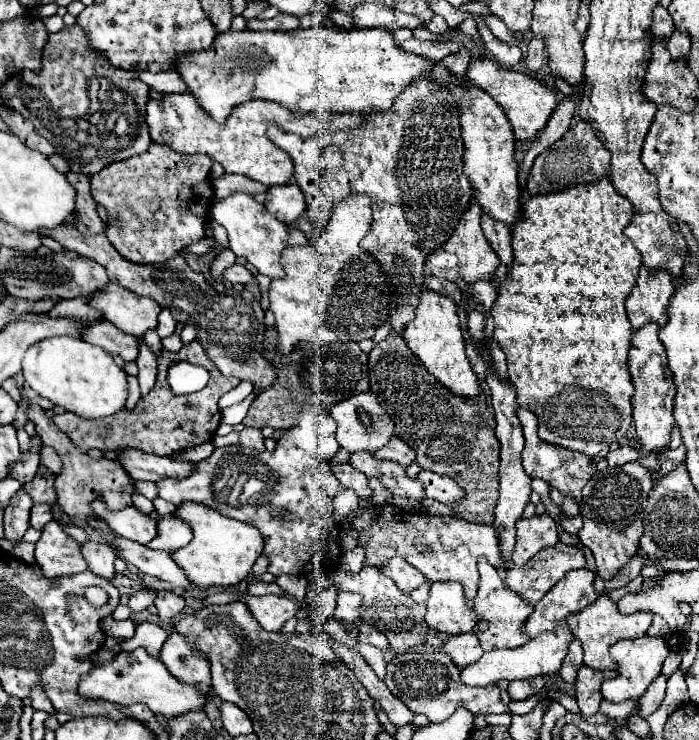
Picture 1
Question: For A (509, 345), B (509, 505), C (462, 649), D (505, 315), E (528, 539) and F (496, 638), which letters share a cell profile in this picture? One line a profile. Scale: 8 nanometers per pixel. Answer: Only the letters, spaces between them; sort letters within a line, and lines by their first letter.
A D
B
C
E
F

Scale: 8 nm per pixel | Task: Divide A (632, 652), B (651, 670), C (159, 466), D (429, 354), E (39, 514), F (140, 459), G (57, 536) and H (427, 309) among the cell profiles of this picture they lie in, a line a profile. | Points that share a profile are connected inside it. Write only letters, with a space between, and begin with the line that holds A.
A B
C F
D H
E
G

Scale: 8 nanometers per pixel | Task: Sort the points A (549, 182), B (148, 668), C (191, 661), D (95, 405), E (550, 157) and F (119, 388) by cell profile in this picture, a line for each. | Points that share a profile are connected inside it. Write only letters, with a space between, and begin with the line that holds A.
A E
B
C
D F

